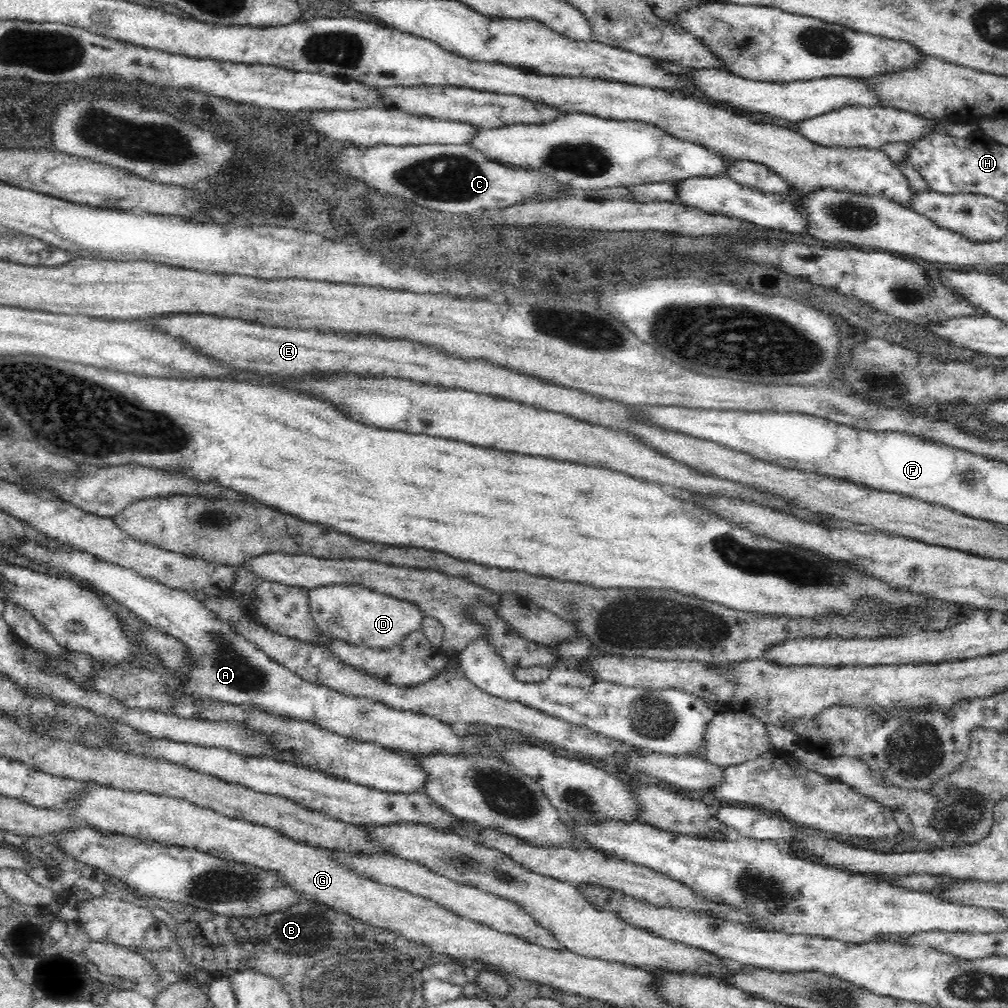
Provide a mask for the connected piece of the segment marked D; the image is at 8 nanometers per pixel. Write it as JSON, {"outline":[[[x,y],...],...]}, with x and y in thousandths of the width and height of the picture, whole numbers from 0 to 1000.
{"outline":[[[327,579],[307,584],[307,602],[316,628],[337,632],[343,638],[382,644],[395,639],[407,627],[419,625],[421,609],[409,596],[371,587],[355,579]]]}

